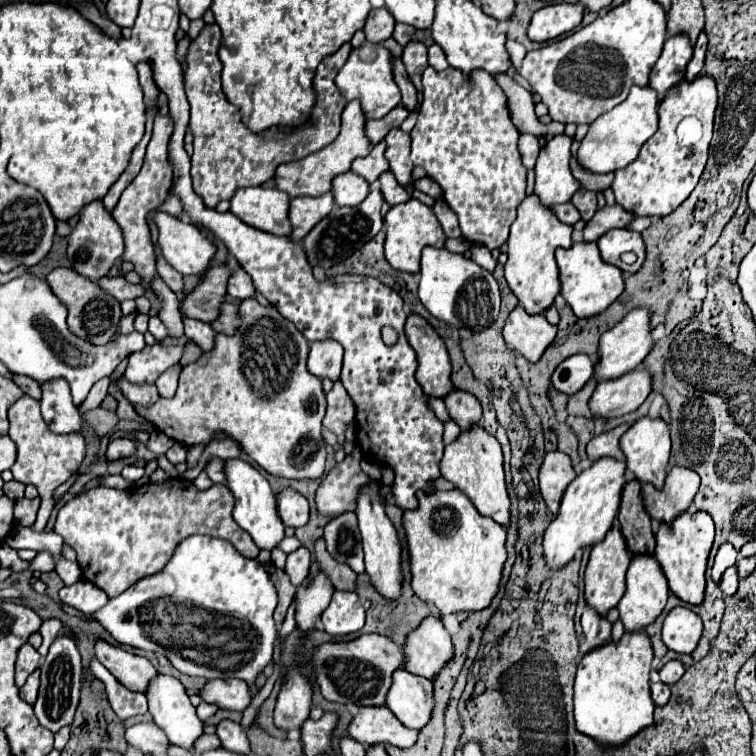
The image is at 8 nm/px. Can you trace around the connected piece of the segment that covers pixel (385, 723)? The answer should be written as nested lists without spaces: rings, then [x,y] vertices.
[[[362,707],[348,727],[348,737],[362,745],[396,745],[412,747],[418,731],[404,727],[388,707]]]

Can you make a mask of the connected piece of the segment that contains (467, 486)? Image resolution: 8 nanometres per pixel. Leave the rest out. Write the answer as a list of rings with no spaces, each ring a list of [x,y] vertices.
[[[474,425],[470,431],[462,431],[452,445],[446,445],[440,471],[444,479],[452,481],[462,493],[468,495],[478,513],[492,517],[504,527],[510,525],[510,497],[504,481],[502,449],[500,443],[492,435],[488,435],[480,425]]]

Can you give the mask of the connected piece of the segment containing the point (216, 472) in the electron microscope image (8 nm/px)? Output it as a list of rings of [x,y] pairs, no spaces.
[[[212,459],[208,465],[206,465],[206,473],[208,477],[212,479],[212,483],[220,483],[220,485],[226,485],[226,475],[222,473],[224,469],[224,461],[222,459]]]

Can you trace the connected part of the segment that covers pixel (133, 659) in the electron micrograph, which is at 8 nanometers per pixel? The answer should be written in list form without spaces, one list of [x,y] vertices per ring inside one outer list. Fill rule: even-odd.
[[[106,641],[96,643],[96,659],[134,693],[146,693],[150,681],[158,675],[154,665],[146,657],[126,653],[120,647],[108,645]]]

